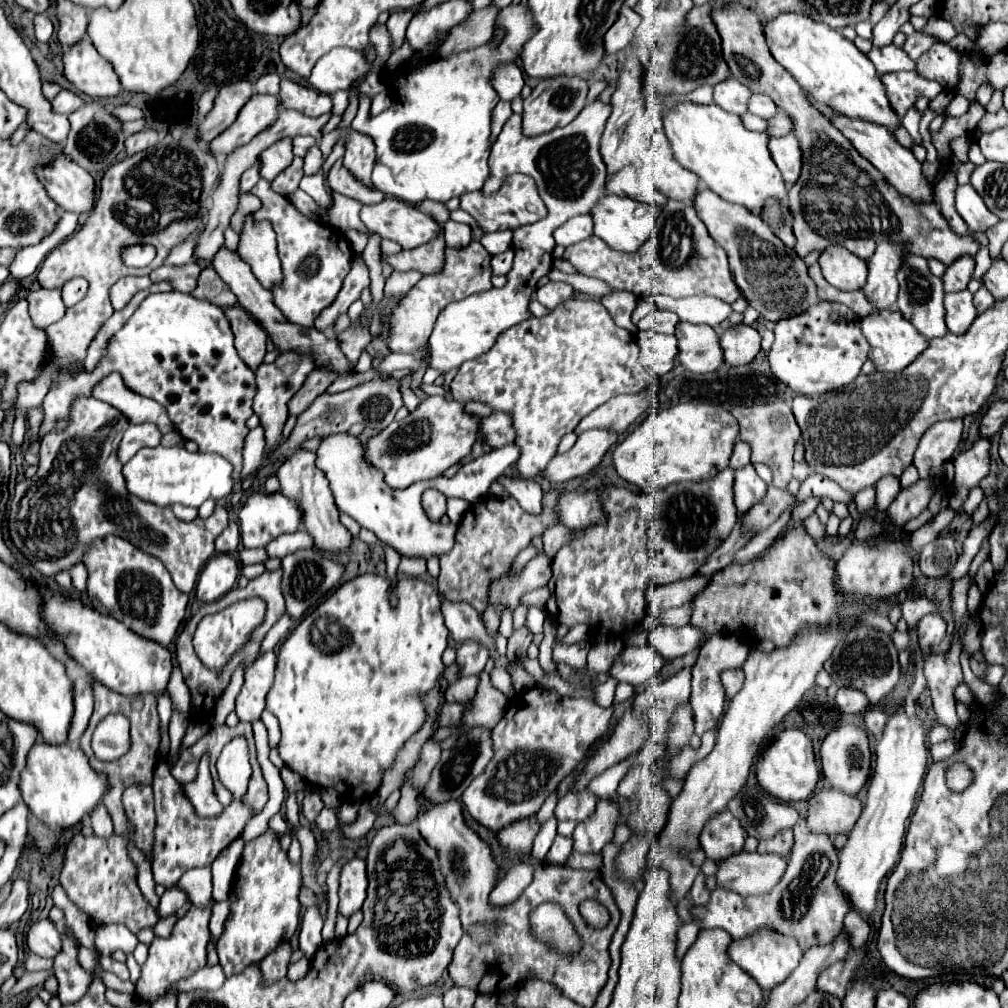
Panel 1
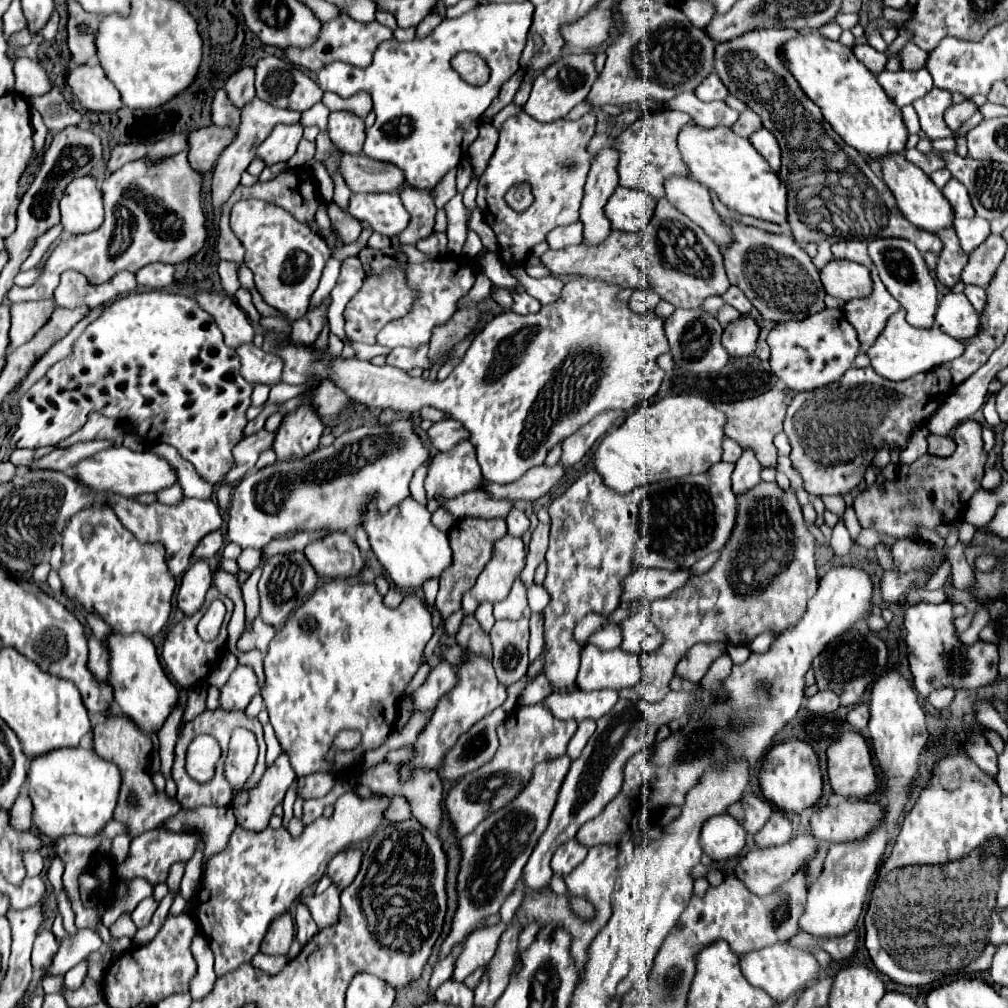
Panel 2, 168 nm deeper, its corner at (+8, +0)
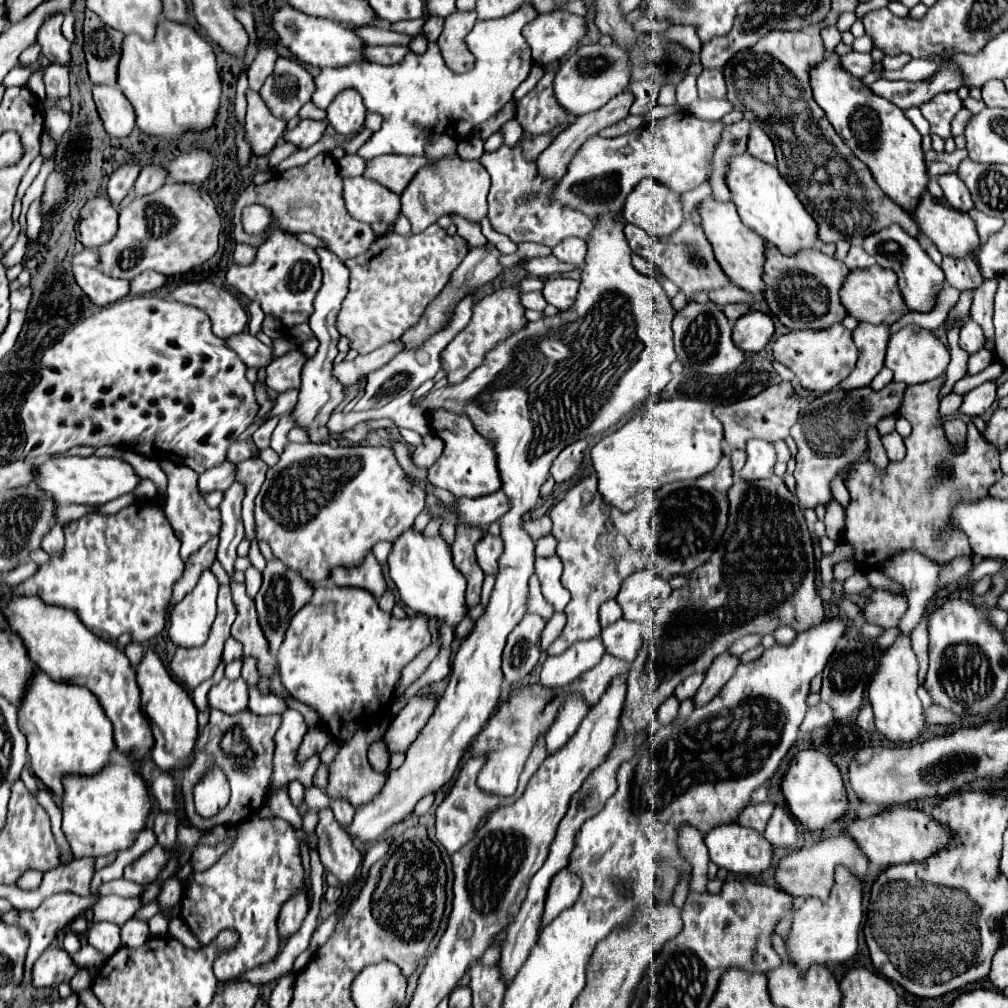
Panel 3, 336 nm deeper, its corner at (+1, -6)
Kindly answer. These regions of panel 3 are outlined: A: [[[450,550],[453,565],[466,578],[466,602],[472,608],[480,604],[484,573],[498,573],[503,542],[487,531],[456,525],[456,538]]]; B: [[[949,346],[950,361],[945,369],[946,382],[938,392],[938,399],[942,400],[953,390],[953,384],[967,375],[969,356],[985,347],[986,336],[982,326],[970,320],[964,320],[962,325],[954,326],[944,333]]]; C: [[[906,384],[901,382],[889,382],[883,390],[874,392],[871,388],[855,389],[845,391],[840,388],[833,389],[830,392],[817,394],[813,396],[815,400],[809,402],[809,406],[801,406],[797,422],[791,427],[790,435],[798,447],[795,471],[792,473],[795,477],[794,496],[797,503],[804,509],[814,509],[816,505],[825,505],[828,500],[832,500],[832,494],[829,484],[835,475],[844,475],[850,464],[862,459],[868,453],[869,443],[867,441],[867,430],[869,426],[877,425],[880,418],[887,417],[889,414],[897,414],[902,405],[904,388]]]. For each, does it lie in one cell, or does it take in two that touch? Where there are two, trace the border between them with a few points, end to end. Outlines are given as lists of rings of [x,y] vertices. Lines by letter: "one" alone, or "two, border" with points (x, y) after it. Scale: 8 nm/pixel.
A: two, border (486, 531), (474, 545), (475, 559), (483, 573)
B: two, border (960, 327), (957, 343), (969, 355)
C: one

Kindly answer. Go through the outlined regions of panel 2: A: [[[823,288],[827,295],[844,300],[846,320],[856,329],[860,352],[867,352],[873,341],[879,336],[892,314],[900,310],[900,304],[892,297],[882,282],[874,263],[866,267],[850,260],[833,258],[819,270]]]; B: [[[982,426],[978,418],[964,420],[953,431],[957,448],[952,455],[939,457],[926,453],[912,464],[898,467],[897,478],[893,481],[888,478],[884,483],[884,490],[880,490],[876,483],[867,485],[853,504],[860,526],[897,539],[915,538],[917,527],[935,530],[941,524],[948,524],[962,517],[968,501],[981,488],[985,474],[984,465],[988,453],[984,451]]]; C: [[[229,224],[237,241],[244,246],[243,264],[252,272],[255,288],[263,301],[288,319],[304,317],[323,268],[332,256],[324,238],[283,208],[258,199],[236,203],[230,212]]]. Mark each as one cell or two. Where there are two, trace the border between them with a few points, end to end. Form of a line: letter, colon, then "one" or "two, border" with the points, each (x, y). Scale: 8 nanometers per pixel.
A: two, border (869, 267), (868, 271), (872, 282), (871, 290), (867, 295), (850, 299), (845, 303)
B: one
C: one

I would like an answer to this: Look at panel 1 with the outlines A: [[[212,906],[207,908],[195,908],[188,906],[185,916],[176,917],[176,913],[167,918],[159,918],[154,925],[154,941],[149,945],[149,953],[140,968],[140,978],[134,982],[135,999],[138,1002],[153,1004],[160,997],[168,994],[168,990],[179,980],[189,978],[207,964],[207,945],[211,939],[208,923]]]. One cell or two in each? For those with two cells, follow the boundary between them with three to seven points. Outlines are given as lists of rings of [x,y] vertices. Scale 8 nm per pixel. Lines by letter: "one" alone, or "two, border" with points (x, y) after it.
A: two, border (179, 918), (173, 924), (167, 936), (155, 936)

